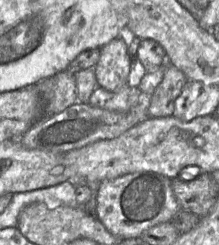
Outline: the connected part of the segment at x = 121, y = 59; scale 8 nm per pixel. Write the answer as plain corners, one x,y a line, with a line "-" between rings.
121,37
100,48
100,58
93,67
98,86
110,92
127,84
130,68
128,45

